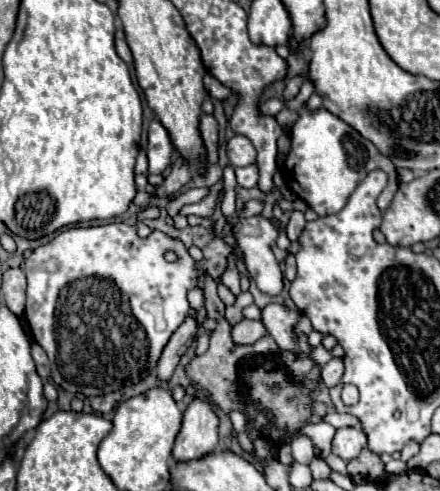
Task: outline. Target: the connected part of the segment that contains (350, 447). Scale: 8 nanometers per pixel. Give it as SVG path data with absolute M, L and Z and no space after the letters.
M356 427L338 429L332 439L332 453L342 457L344 461L356 459L364 447L366 447L366 435Z

